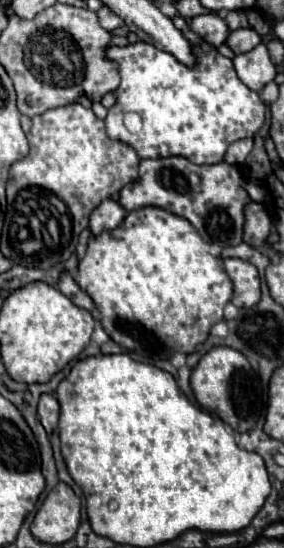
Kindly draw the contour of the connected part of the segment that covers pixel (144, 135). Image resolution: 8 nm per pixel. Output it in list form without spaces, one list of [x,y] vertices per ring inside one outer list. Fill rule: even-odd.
[[[147,42],[129,44],[125,48],[111,46],[107,56],[119,62],[121,84],[115,90],[117,102],[109,108],[105,118],[109,138],[133,146],[139,158],[183,156],[195,164],[217,164],[233,142],[253,138],[265,124],[267,106],[257,92],[249,90],[237,78],[229,58],[221,56],[209,44],[201,48],[199,66],[187,68],[171,54]],[[127,112],[135,112],[143,120],[141,130],[135,134],[125,128]]]

